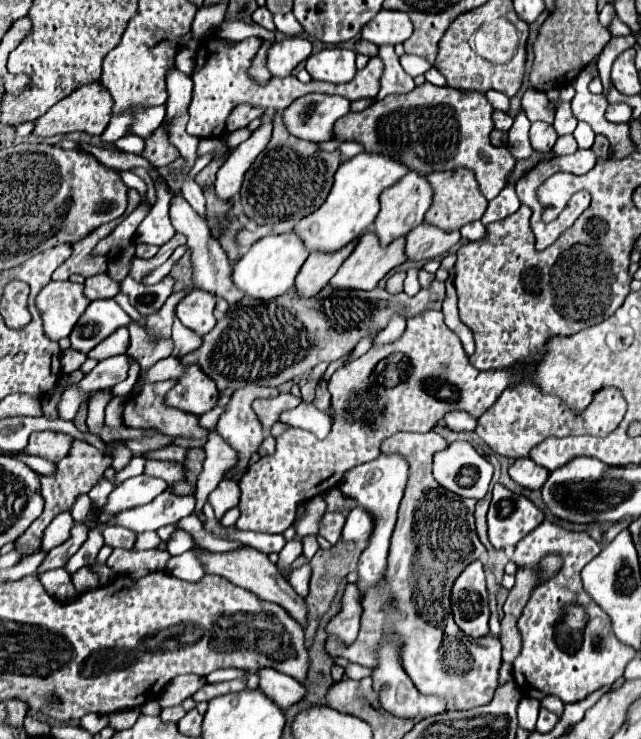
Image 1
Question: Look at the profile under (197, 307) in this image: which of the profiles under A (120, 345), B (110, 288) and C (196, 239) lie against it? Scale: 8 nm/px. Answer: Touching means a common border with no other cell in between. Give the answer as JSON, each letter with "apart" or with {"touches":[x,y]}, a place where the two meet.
{"A":"apart","B":"apart","C":{"touches":[208,292]}}

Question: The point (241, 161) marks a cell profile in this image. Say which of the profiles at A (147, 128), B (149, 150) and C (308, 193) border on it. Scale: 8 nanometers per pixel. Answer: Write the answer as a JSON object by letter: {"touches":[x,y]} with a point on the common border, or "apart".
{"A":"apart","B":"apart","C":{"touches":[258,155]}}

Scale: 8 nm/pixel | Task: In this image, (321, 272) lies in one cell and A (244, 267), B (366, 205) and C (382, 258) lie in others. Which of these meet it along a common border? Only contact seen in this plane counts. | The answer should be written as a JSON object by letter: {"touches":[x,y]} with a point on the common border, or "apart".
{"A":{"touches":[299,270]},"B":{"touches":[335,250]},"C":{"touches":[343,262]}}

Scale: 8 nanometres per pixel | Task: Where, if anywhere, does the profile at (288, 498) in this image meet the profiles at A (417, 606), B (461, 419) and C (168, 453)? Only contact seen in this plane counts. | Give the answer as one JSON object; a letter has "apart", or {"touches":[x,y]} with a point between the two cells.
{"A":{"touches":[403,431]},"B":{"touches":[463,411]},"C":"apart"}

